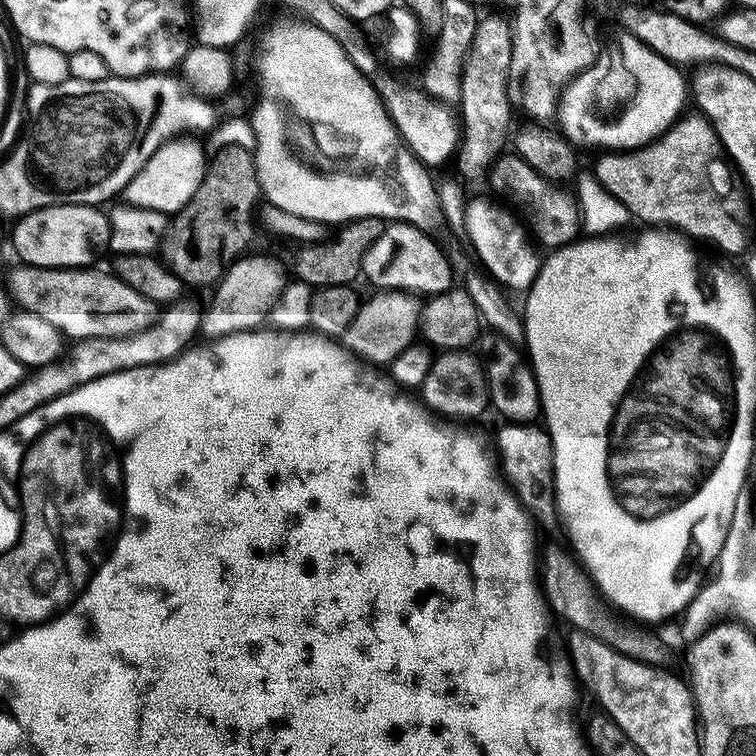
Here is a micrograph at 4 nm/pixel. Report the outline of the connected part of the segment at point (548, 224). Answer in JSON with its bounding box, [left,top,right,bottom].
[490,156,581,249]

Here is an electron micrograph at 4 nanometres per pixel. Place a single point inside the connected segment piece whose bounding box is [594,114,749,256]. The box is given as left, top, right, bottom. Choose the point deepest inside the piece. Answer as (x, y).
(681, 181)

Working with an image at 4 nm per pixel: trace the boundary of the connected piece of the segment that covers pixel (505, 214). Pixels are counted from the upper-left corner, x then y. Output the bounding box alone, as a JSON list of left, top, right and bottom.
[465,200,542,292]

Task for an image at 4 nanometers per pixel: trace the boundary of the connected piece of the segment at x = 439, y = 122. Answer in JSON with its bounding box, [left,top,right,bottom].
[367,63,462,170]

